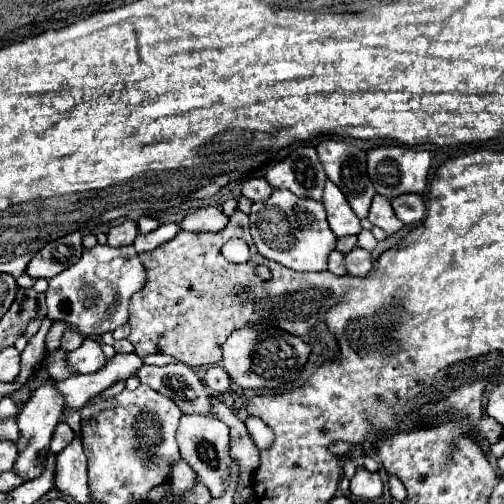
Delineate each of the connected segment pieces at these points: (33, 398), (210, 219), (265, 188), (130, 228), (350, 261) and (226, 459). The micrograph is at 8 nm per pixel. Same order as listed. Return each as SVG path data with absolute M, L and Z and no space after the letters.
M48 379L44 381L38 389L32 391L26 407L20 409L18 413L18 427L22 429L22 441L18 441L18 465L14 467L14 471L24 477L24 479L34 479L38 477L38 473L42 473L42 461L38 461L38 453L46 451L50 447L50 437L56 429L56 425L60 423L60 417L64 413L64 395L58 391L56 381Z
M204 207L190 211L178 225L184 231L194 231L194 233L218 233L226 227L228 217L216 209L216 207Z
M254 177L248 179L242 185L242 195L248 197L250 201L266 201L266 197L272 193L272 187L268 185L268 181L264 177Z
M124 221L122 225L116 225L108 231L108 243L112 247L118 247L118 245L130 245L134 241L134 237L138 235L138 227L134 221Z
M360 247L348 251L344 255L344 263L346 263L346 273L354 275L354 277L366 277L372 269L372 255Z
M182 415L180 427L176 433L176 441L180 445L182 459L196 471L198 481L202 481L212 497L218 497L230 477L230 431L228 427L210 415Z

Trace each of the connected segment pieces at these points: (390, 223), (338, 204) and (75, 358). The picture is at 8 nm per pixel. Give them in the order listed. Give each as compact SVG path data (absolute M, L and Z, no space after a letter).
M374 195L368 219L370 219L372 225L384 229L388 235L392 235L392 233L396 233L398 229L404 227L404 223L398 221L398 217L394 215L390 201L386 197L382 197L382 195Z
M330 179L326 181L322 203L326 207L330 229L336 233L336 237L358 235L360 233L360 229L362 229L360 219L350 209L350 203L346 203L346 197L342 195L342 191Z
M84 339L84 343L68 353L70 365L78 371L78 367L102 367L106 355L102 353L102 347L94 339Z

